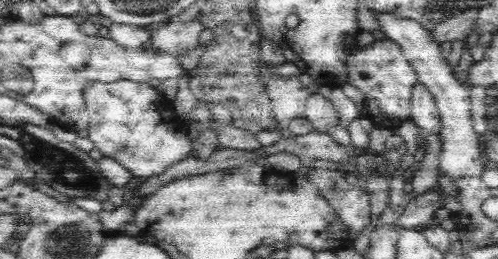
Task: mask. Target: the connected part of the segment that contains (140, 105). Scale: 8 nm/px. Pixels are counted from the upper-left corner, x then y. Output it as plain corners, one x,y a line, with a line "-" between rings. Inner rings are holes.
118,80
114,84
88,84
84,98
88,106
88,130
94,148
102,152
104,158
112,158
124,166
132,178
150,178
160,174
170,164
194,152
194,146
188,140
188,128
182,122
176,122
170,114
170,100
166,100
146,82

